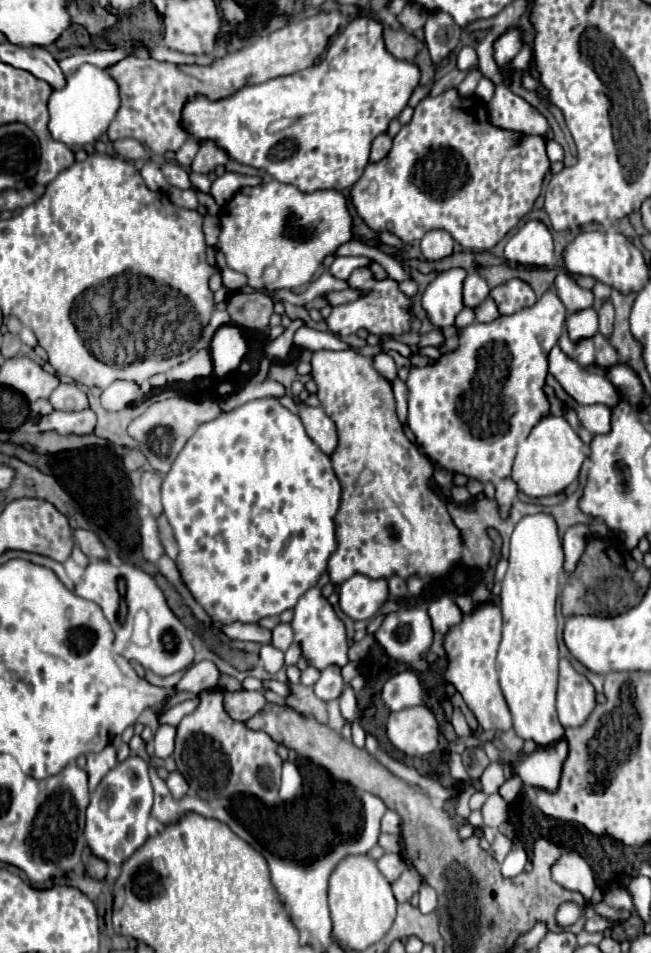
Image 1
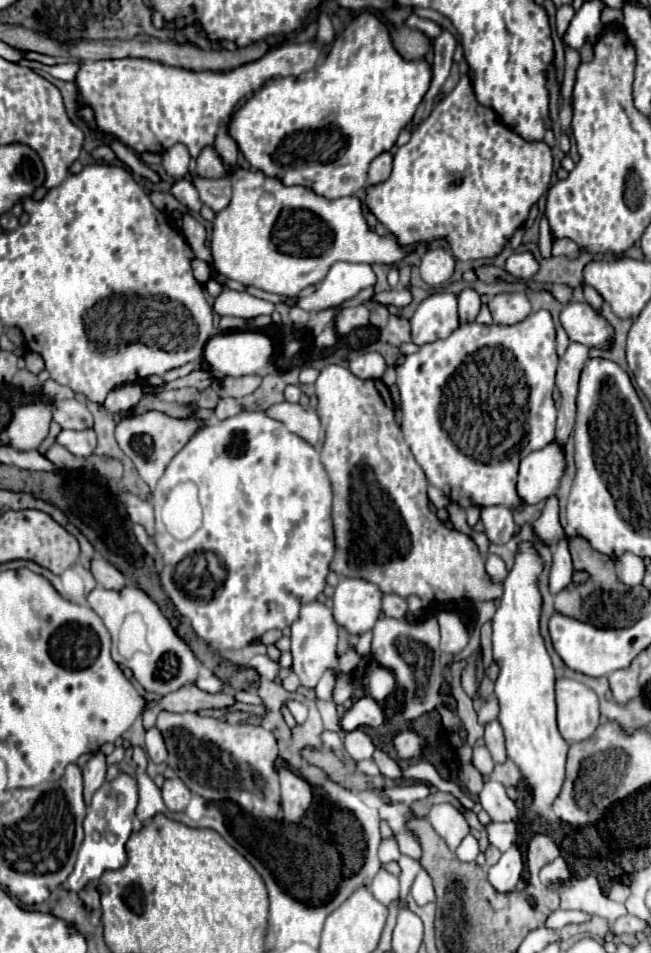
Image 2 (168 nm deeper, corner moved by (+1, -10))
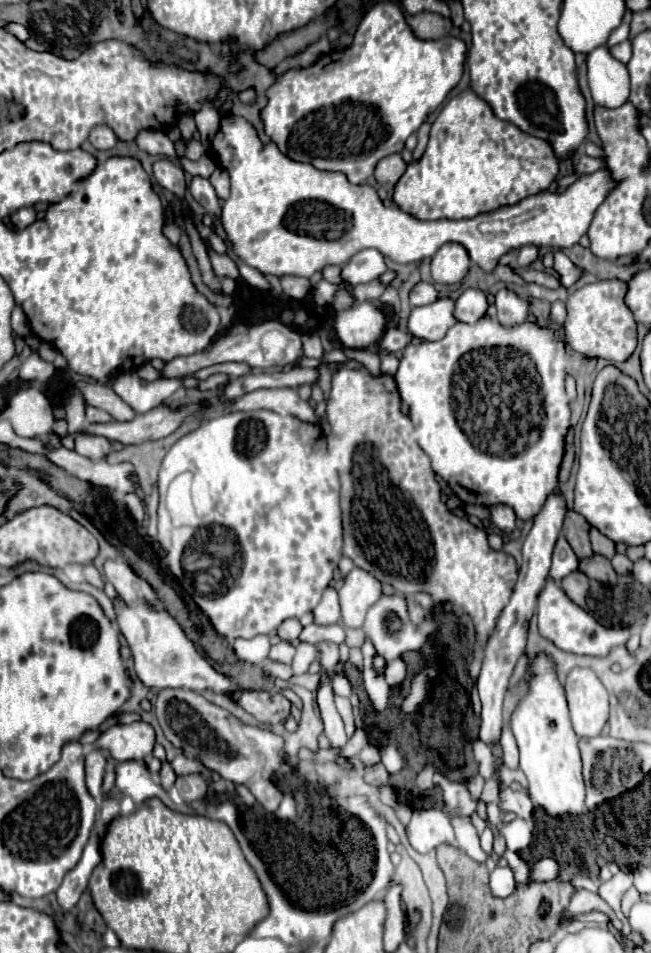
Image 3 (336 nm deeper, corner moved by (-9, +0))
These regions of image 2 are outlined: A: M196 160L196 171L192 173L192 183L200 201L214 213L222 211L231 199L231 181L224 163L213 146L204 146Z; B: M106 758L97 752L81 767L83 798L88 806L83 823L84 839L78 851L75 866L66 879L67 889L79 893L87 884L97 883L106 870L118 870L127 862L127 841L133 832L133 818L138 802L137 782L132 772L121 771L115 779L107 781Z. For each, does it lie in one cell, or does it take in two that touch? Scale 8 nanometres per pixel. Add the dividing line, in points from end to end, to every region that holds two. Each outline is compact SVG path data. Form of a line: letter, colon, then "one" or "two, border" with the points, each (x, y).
A: two, border (195, 173), (213, 178), (227, 176)
B: two, border (106, 780), (92, 794), (88, 805)

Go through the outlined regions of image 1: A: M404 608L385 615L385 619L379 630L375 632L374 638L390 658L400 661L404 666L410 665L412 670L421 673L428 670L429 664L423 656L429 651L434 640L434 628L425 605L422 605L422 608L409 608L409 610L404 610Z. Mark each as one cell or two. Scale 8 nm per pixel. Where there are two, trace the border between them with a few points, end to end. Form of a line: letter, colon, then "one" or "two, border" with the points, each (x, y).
A: one

